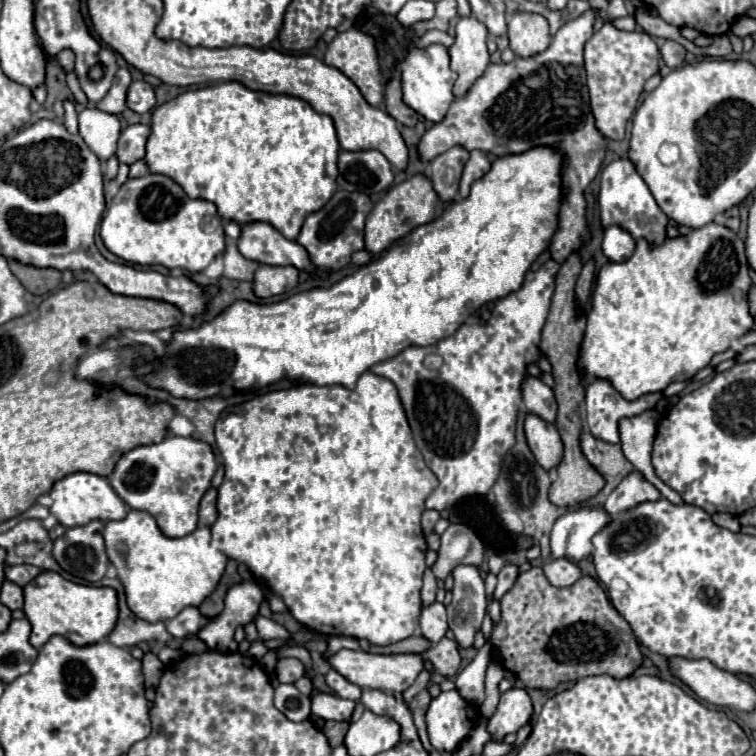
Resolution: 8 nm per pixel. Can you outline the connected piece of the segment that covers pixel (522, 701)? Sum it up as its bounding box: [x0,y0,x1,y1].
[487,688,533,742]

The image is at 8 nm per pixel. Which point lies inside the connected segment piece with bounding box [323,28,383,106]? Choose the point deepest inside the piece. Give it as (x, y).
(353, 52)

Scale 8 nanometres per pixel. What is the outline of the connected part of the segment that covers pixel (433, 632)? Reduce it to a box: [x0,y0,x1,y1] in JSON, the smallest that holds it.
[419,602,447,644]

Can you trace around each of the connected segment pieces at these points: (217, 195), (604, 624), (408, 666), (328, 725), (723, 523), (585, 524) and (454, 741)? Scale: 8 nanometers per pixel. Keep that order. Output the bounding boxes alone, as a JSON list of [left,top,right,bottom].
[[145,82,341,240],[491,568,643,690],[327,650,423,694],[323,720,349,748],[712,513,741,532],[551,506,609,562],[425,690,477,752]]

